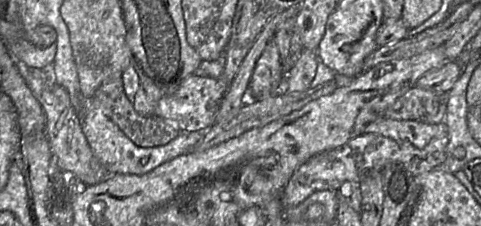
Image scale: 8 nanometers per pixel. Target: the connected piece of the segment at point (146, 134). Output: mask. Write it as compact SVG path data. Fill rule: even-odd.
M120 76L111 77L100 85L93 95L100 104L101 110L109 117L120 130L137 146L153 148L163 146L175 139L180 129L162 118L144 117L136 112L132 101L126 96L123 81Z

